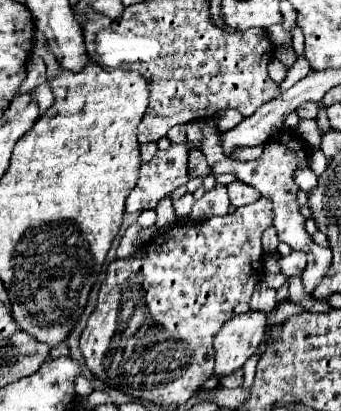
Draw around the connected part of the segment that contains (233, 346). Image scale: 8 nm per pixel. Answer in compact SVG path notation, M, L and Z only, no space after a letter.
M249 311L229 319L215 335L215 377L221 379L237 369L257 351L265 333L265 313Z

